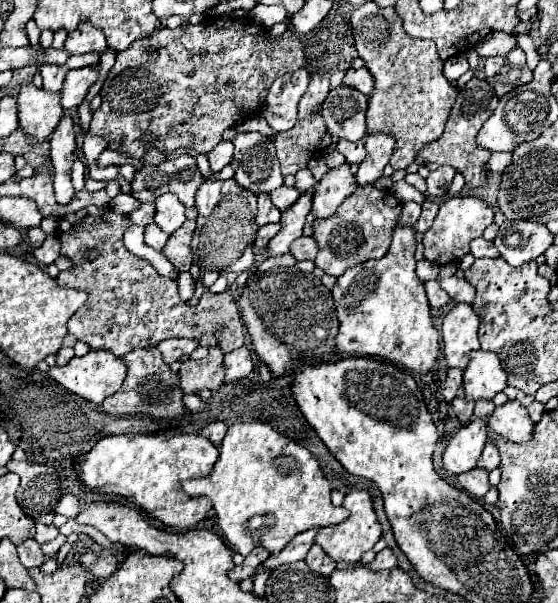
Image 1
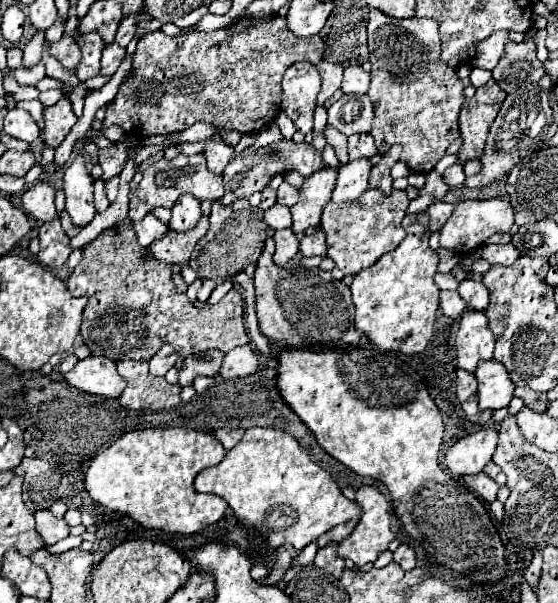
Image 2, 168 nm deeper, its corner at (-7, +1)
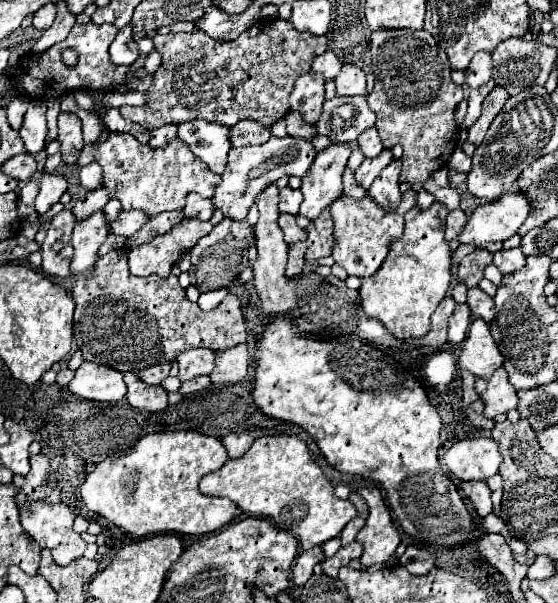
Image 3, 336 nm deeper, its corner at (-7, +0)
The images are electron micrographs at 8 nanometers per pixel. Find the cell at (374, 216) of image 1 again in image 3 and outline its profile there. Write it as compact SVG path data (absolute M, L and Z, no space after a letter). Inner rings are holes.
M407 190L403 194L403 200L395 212L385 212L381 210L369 196L363 200L353 200L347 196L337 198L331 204L331 214L335 220L335 250L333 250L333 260L347 270L351 276L367 278L373 276L383 260L387 258L389 244L391 240L399 238L403 234L403 216L415 206L417 192Z

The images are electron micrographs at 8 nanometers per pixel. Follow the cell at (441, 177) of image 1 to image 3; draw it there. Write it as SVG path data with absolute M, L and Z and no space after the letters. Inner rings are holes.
M459 146L455 148L451 160L449 160L449 168L461 170L461 172L469 172L471 170L471 156L467 156Z

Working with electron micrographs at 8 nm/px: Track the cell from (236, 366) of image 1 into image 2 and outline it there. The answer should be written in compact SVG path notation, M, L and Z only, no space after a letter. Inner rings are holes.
M249 345L235 347L233 351L229 351L229 353L225 355L219 375L221 375L223 379L247 377L247 375L251 375L251 373L257 371L257 365L259 365L259 359L257 359L257 355L251 351Z

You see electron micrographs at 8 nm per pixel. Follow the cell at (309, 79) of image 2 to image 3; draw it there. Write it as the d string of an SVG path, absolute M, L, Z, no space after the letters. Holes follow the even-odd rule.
M307 72L299 76L295 82L295 90L291 92L291 110L301 112L305 122L315 124L321 106L325 102L325 76L319 72Z

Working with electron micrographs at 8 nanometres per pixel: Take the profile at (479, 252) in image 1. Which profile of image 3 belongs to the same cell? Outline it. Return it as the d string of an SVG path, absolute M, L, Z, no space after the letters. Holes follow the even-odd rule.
M513 248L513 250L499 250L493 254L493 264L499 268L501 274L511 274L519 268L523 268L525 264L525 254L521 248Z

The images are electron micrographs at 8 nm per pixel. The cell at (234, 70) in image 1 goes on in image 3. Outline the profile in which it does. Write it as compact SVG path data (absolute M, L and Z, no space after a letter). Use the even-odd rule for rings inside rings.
M267 18L253 24L247 32L243 32L237 40L221 42L207 36L203 30L193 30L185 34L167 34L155 36L155 50L163 56L163 64L155 72L153 84L147 92L147 106L121 106L119 112L123 118L147 126L163 126L163 124L181 124L197 118L217 122L223 126L235 126L241 120L253 118L265 126L273 126L279 118L289 112L289 94L299 74L307 74L311 70L311 62L315 56L327 50L325 36L311 36L311 32L295 32L289 20Z

